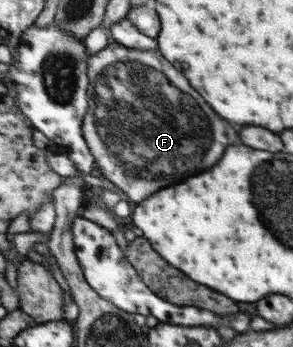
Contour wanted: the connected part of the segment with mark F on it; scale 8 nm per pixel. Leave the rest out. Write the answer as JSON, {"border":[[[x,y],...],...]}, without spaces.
{"border":[[[113,42],[93,55],[88,76],[92,82],[88,96],[91,105],[84,118],[84,135],[96,158],[96,168],[107,185],[117,186],[135,203],[169,186],[163,182],[165,176],[175,186],[179,180],[213,166],[225,146],[241,144],[237,126],[219,118],[187,84],[183,74],[163,60],[155,49],[141,51]]]}

